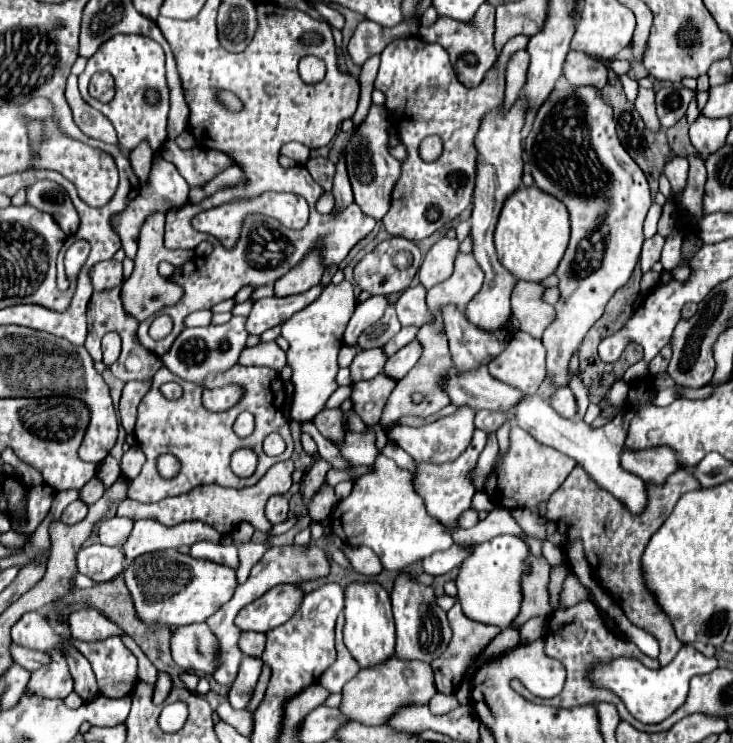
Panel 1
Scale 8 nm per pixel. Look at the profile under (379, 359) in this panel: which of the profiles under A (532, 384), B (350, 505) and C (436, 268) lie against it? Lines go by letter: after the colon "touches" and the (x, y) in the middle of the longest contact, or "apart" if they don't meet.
A: apart
B: apart
C: apart

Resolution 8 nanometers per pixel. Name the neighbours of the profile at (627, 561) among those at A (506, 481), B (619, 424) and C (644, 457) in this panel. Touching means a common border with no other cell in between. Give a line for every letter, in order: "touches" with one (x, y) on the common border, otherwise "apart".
A: touches (560, 485)
B: touches (615, 494)
C: touches (664, 479)

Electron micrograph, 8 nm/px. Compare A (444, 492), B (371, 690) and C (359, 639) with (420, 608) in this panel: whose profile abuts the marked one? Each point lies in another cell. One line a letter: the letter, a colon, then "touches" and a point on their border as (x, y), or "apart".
A: apart
B: touches (411, 661)
C: touches (394, 623)

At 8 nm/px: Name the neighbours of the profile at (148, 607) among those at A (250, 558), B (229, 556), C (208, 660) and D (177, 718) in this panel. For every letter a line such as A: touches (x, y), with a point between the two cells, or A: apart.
A: touches (236, 577)
B: touches (212, 562)
C: touches (190, 625)
D: apart

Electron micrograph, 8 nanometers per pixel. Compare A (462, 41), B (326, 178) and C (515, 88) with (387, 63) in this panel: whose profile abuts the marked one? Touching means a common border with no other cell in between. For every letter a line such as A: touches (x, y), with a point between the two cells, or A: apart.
A: touches (452, 65)
B: apart
C: touches (504, 71)

